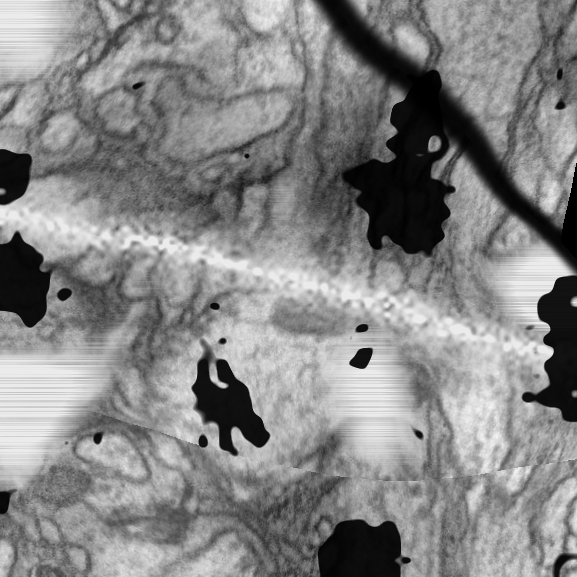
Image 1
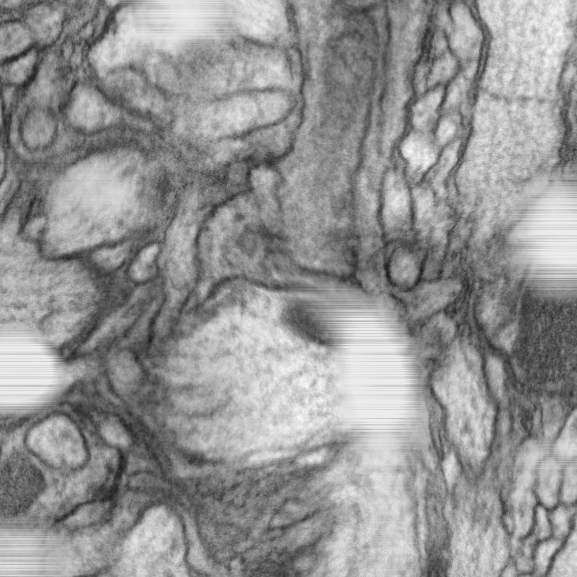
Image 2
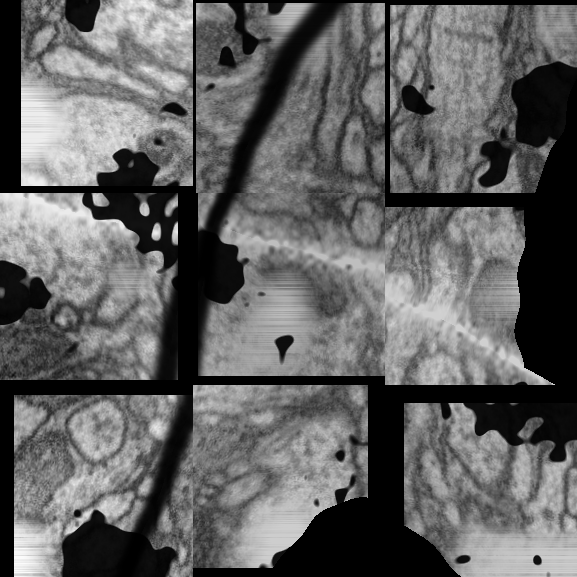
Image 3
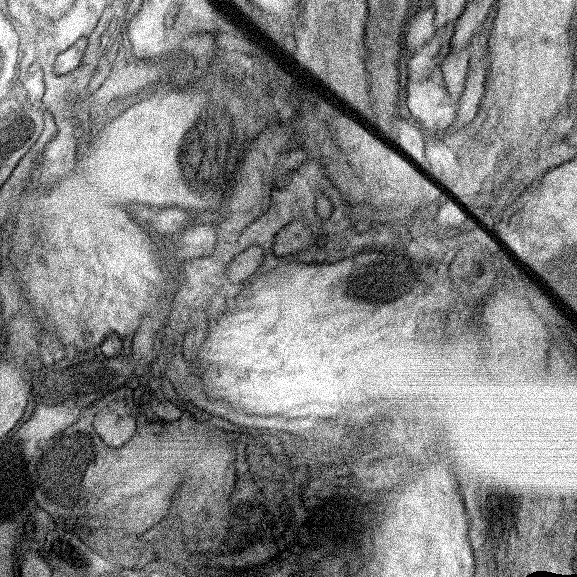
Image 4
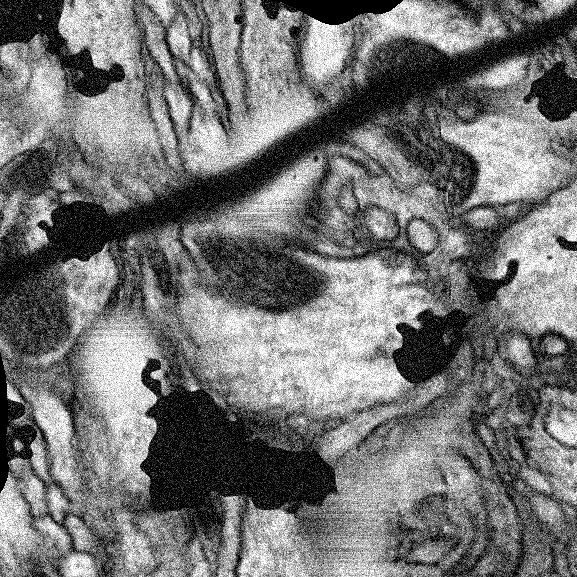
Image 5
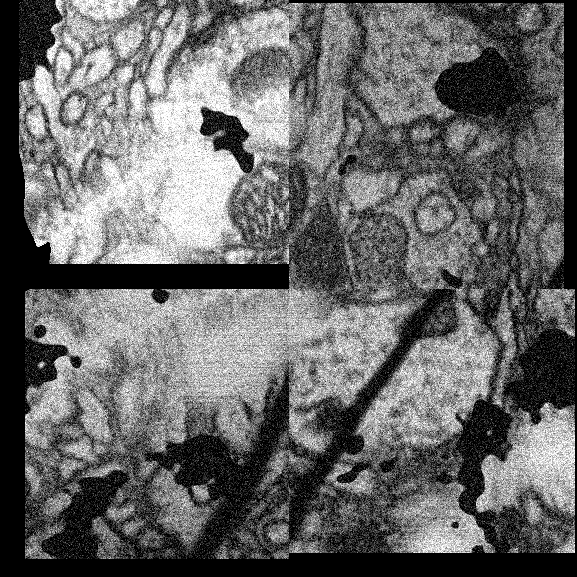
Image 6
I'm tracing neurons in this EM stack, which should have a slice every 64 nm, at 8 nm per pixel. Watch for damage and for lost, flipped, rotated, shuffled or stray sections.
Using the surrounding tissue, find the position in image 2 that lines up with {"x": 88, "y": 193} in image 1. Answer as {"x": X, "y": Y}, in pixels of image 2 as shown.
{"x": 126, "y": 173}

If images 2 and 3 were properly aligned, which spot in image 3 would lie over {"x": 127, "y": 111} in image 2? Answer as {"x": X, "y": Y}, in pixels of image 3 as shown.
{"x": 125, "y": 74}

